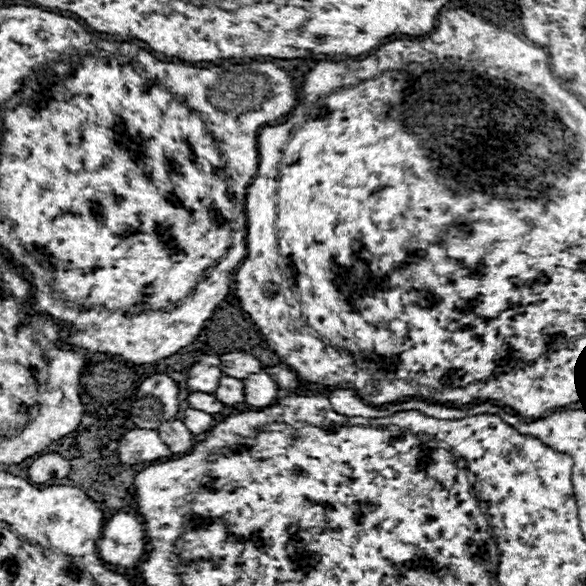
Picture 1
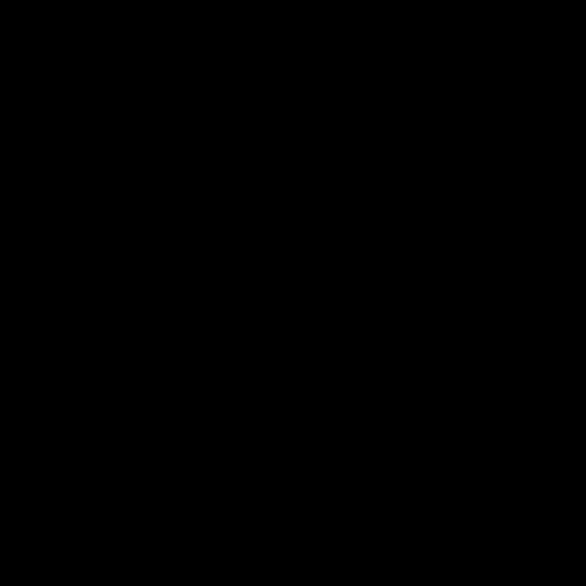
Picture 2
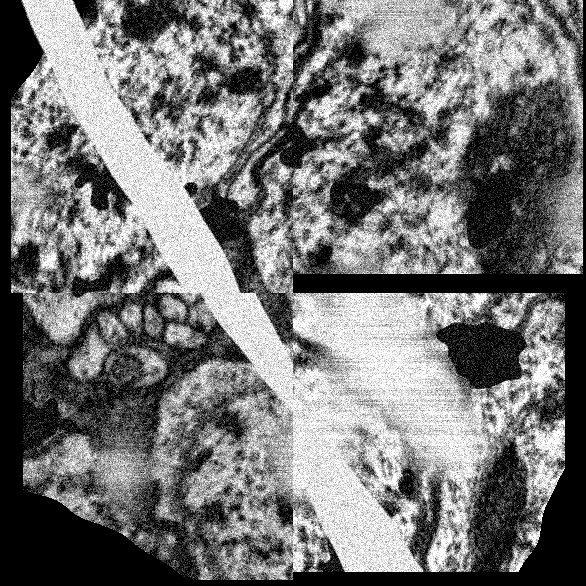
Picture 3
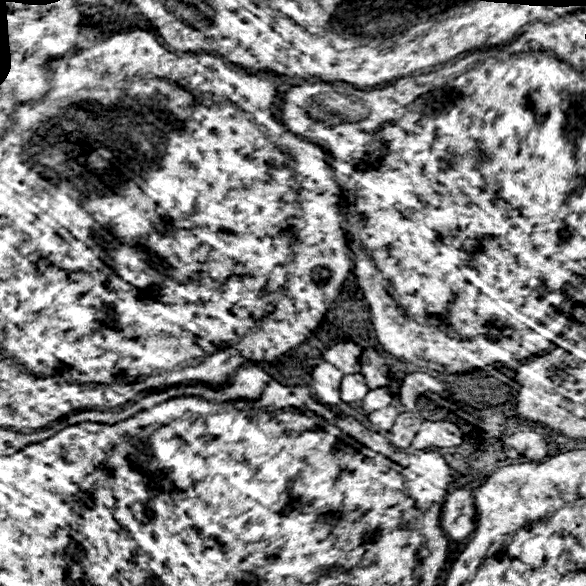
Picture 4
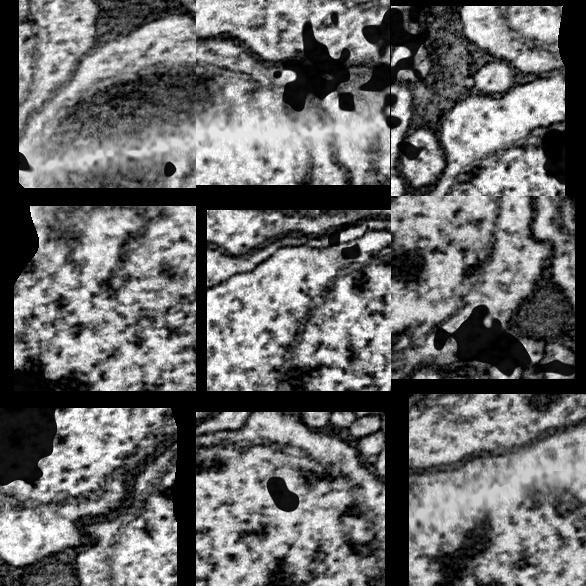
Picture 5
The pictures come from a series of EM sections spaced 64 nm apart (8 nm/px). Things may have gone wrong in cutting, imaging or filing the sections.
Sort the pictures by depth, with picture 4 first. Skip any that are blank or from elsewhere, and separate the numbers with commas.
4, 3, 1, 5

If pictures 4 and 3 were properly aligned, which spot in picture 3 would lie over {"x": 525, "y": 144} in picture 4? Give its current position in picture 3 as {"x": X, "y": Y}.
{"x": 303, "y": 551}

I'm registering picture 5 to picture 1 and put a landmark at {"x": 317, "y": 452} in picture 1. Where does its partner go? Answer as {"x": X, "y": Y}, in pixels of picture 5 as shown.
{"x": 258, "y": 473}

